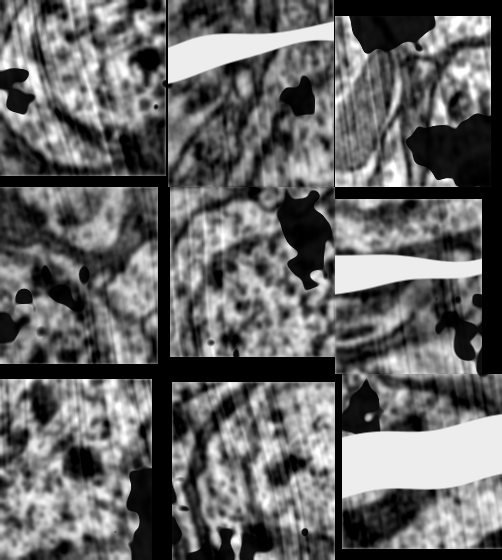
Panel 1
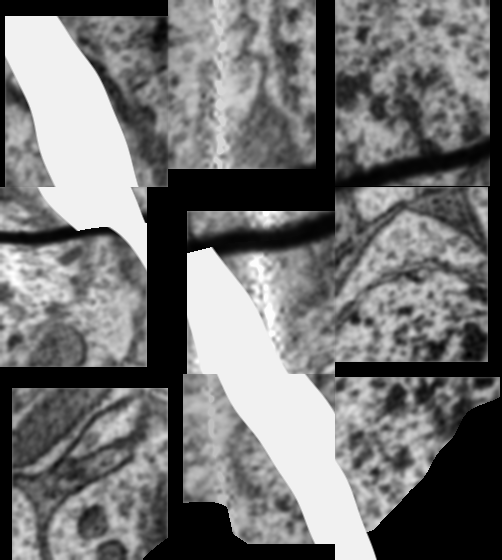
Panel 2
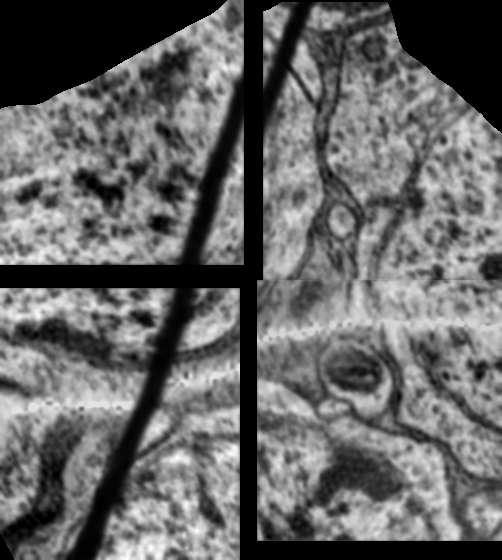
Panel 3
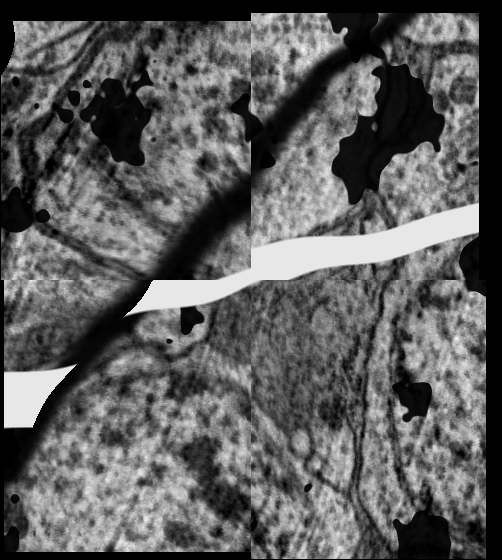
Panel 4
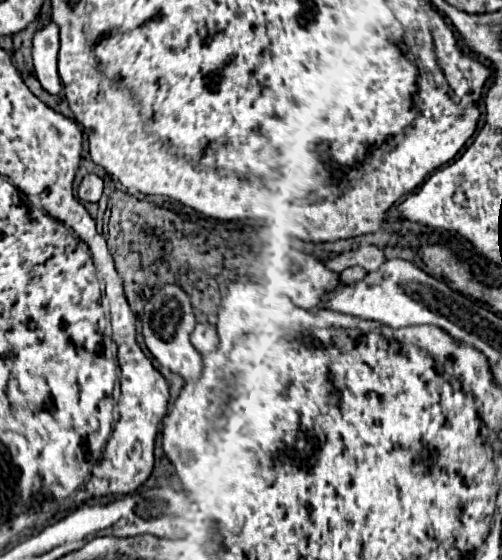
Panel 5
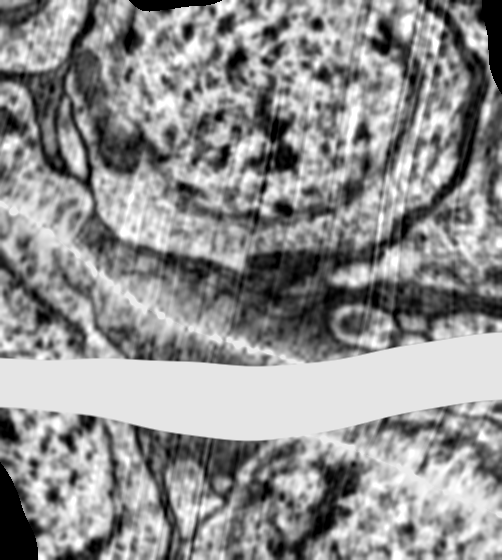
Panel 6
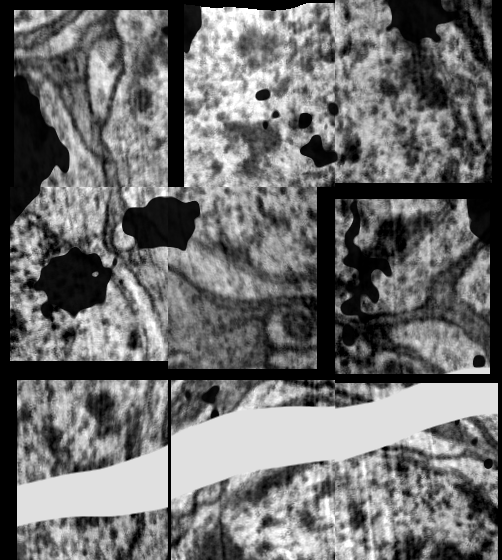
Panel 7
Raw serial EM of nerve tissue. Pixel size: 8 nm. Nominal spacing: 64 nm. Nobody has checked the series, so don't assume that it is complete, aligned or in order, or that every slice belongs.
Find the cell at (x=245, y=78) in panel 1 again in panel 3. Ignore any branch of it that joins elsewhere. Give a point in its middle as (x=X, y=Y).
(x=341, y=220)

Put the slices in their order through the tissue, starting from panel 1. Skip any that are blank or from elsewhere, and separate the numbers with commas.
1, 2, 6, 4, 5, 3, 7

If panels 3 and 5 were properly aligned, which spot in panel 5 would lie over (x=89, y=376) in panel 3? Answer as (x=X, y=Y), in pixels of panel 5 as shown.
(x=363, y=200)

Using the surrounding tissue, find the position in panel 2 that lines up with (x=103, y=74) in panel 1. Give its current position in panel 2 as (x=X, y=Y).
(x=425, y=313)

